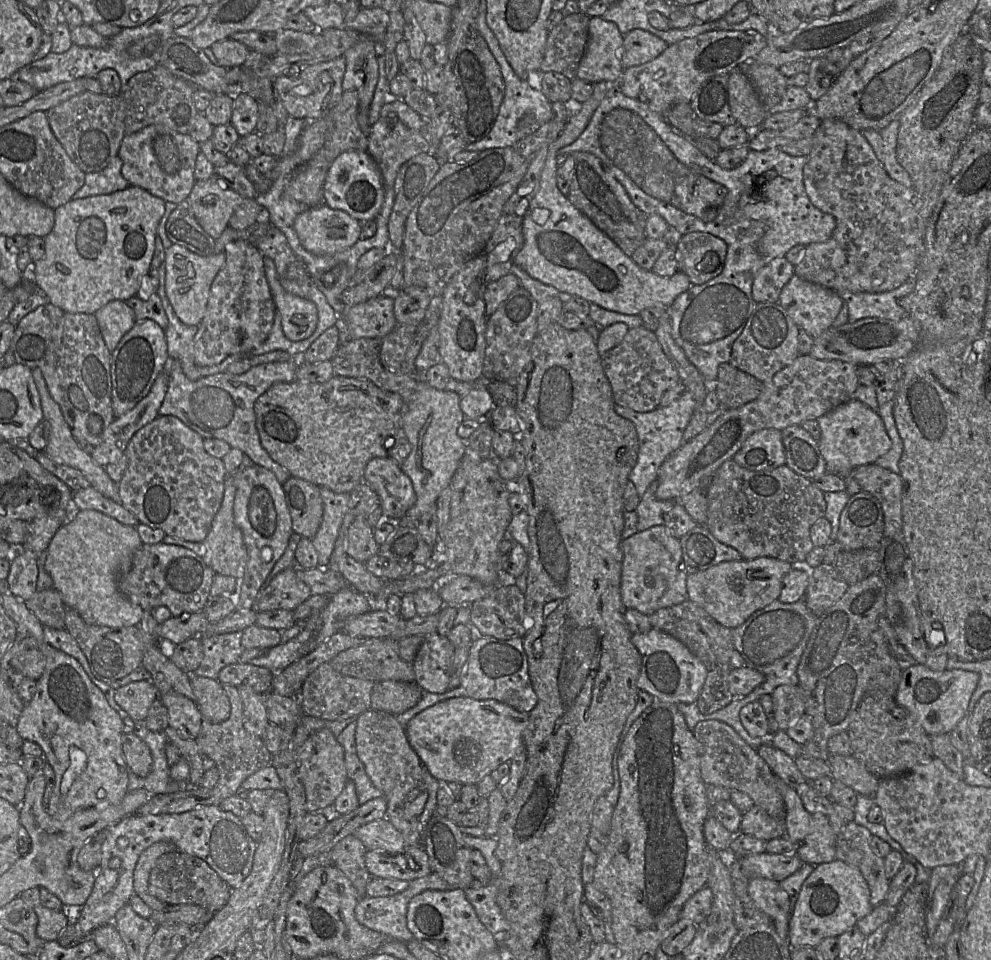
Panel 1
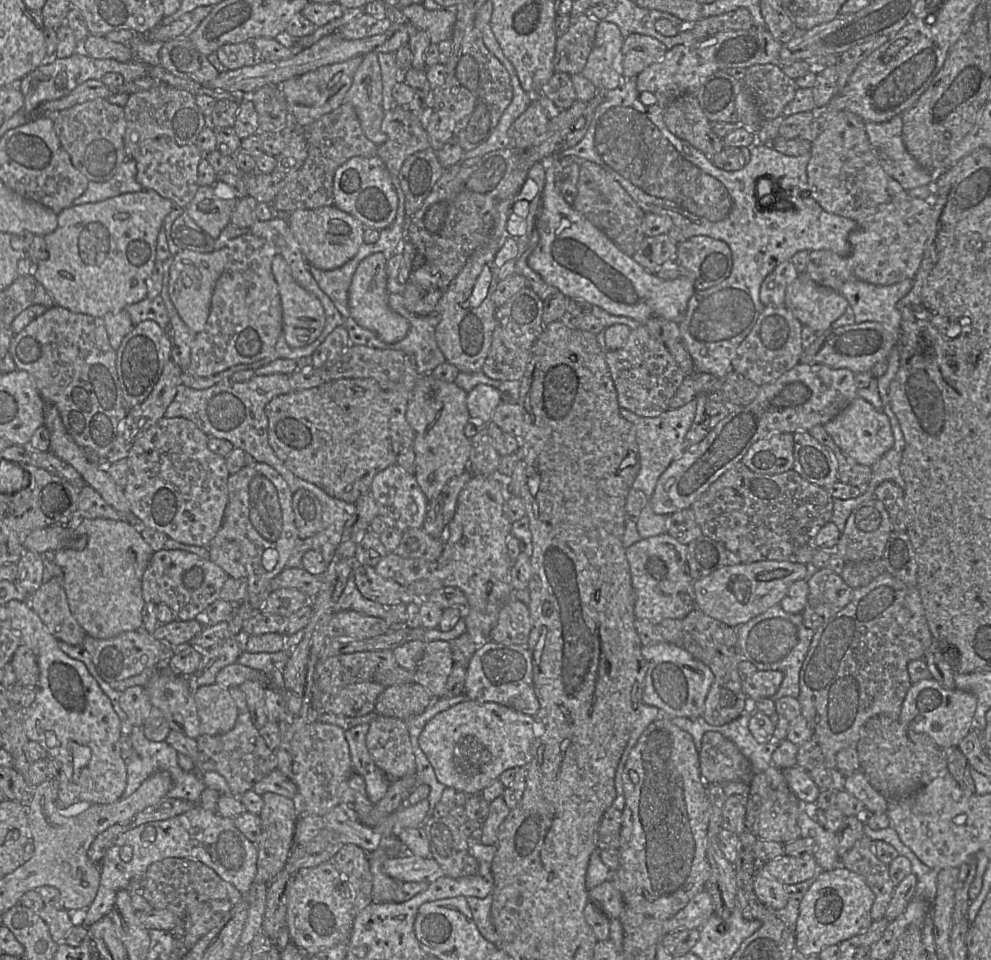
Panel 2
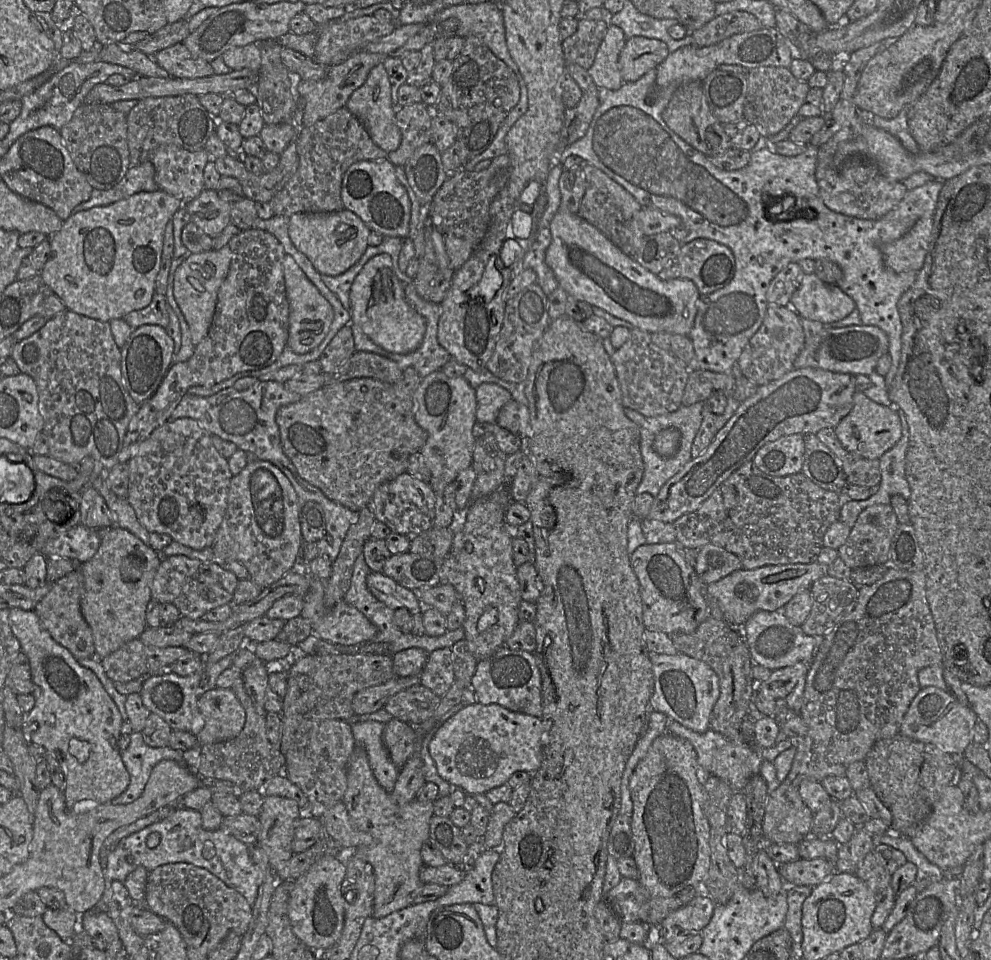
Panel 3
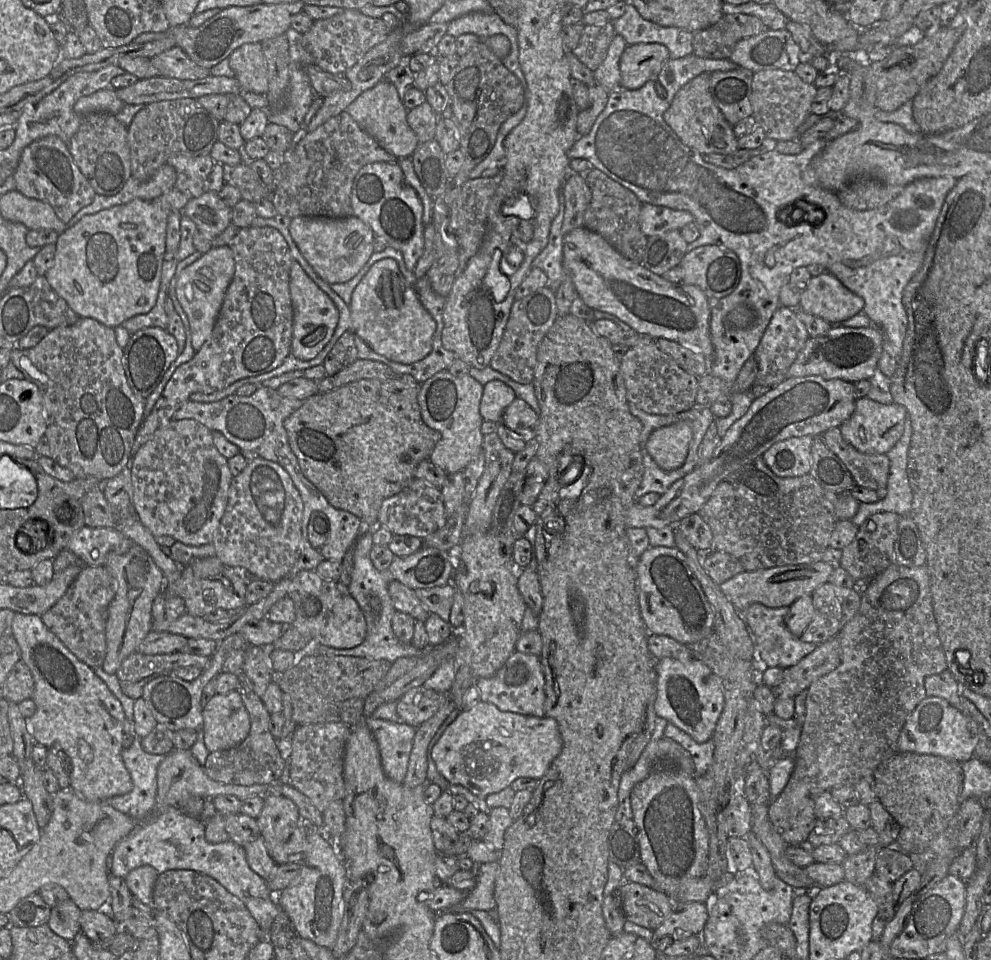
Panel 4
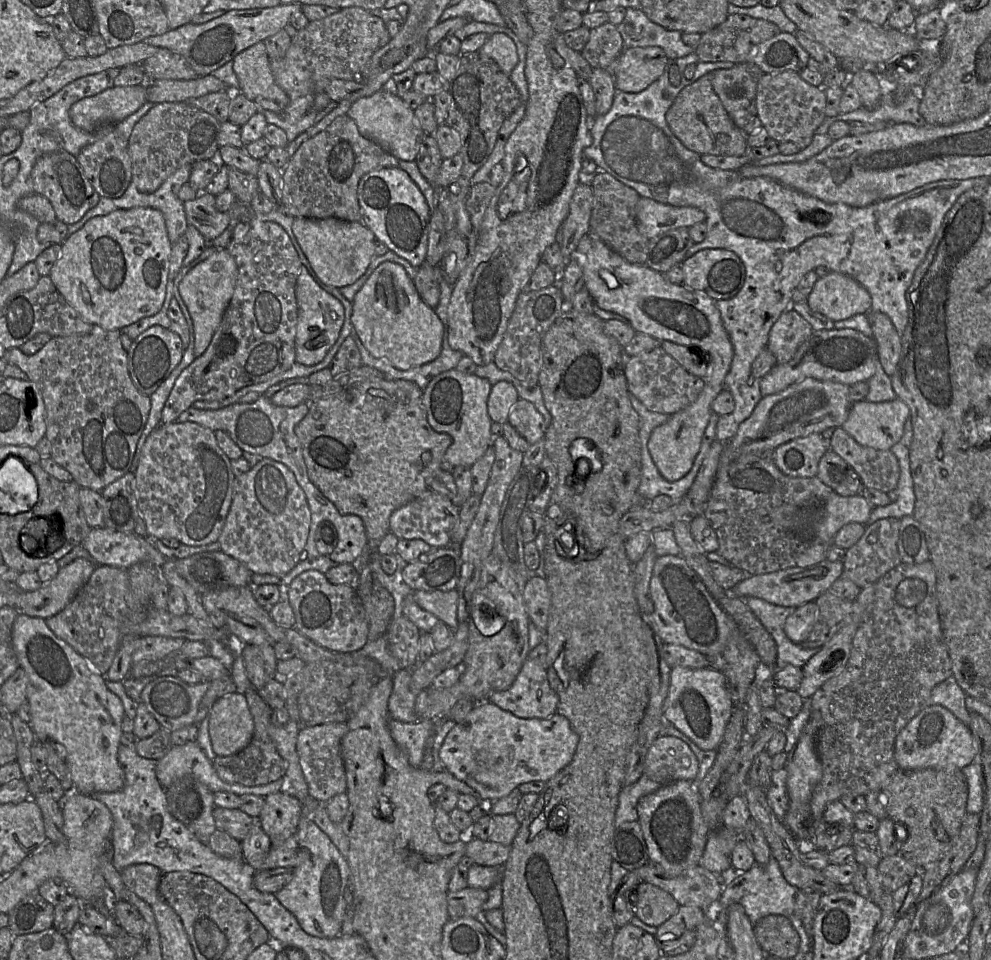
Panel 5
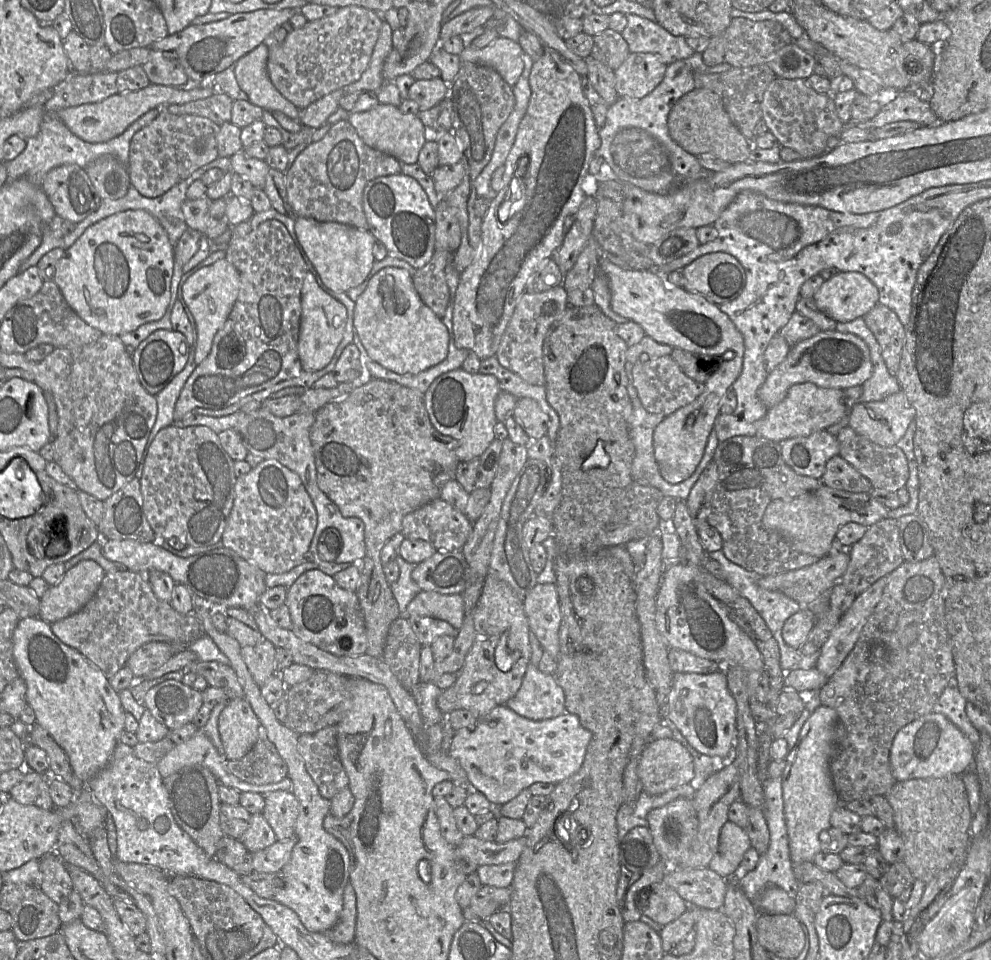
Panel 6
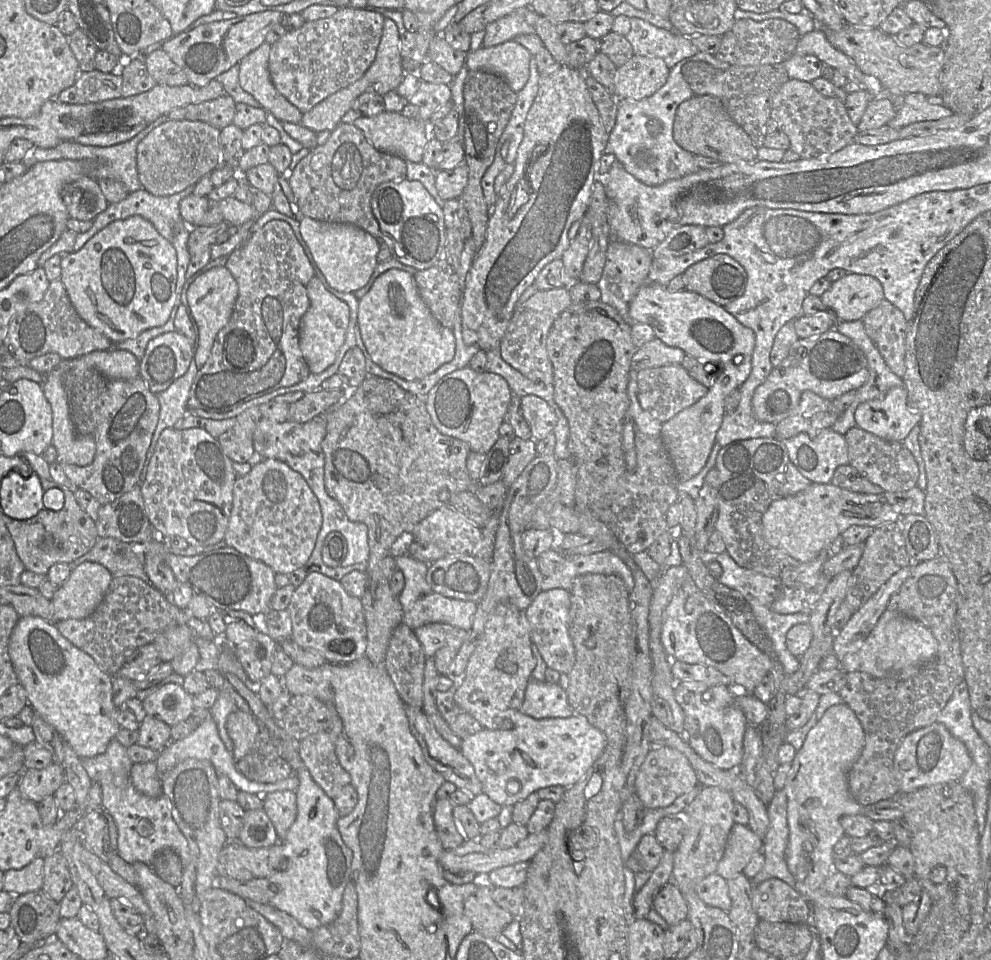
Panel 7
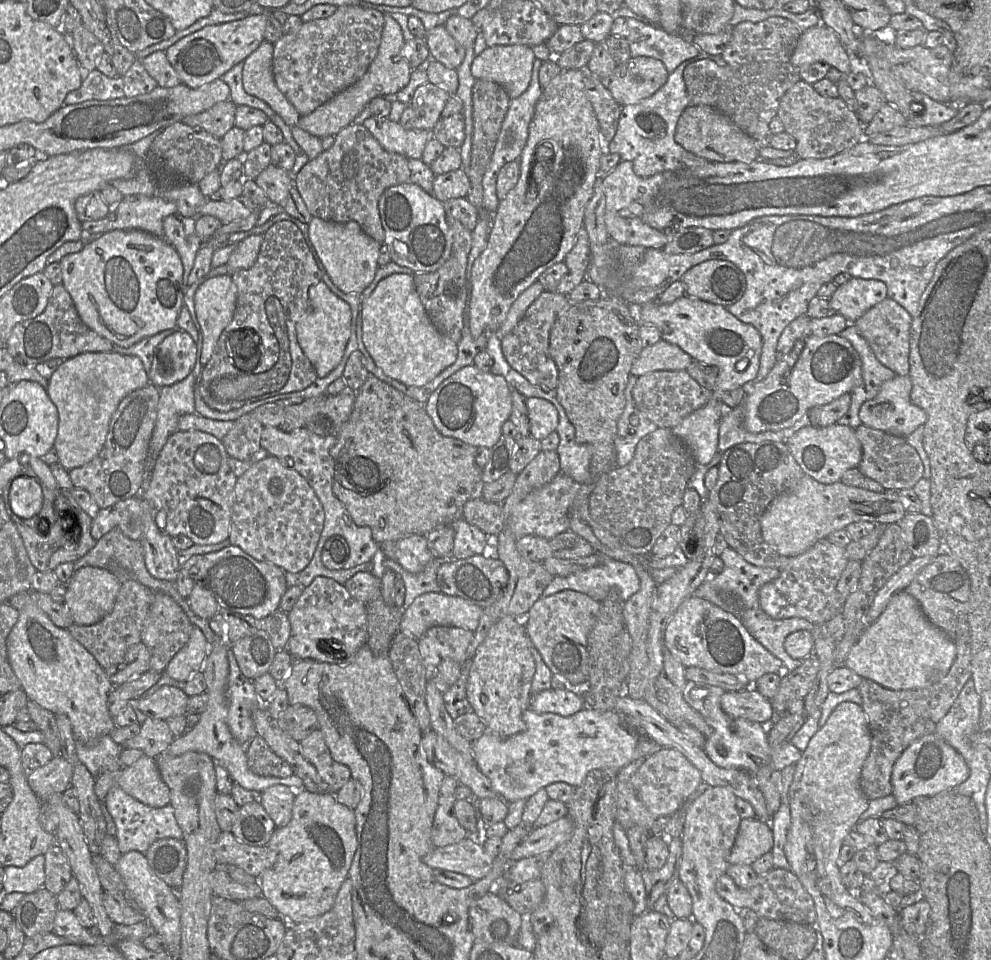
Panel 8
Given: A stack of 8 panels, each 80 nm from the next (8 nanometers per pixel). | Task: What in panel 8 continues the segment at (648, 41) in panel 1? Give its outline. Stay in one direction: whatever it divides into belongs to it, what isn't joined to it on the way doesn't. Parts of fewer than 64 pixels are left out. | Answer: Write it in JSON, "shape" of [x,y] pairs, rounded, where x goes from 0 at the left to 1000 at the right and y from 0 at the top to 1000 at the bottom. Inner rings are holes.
{"shape":[[[637,59],[624,68],[613,83],[613,92],[621,105],[637,109],[661,98],[673,84],[671,68],[656,59]]]}

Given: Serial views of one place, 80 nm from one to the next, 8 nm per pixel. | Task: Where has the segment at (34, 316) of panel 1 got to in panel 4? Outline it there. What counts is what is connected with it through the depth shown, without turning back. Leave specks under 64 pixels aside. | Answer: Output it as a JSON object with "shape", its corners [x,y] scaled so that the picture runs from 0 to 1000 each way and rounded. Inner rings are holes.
{"shape":[[[81,331],[75,339],[58,341],[48,345],[46,350],[34,361],[21,364],[13,361],[10,376],[23,389],[24,393],[35,399],[40,407],[44,423],[46,448],[44,454],[51,467],[51,476],[61,485],[70,489],[79,499],[96,498],[100,503],[119,495],[132,479],[132,469],[137,458],[139,448],[146,435],[146,417],[138,414],[131,404],[124,382],[124,364],[119,359],[115,343],[106,340],[93,331]]]}

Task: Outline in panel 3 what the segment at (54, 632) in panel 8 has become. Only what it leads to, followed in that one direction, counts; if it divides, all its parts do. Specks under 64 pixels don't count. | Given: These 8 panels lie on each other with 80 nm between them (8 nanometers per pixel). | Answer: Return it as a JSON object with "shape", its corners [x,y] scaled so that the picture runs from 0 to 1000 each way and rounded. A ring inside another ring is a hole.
{"shape":[[[11,633],[9,635],[10,654],[15,664],[20,669],[21,678],[24,679],[29,686],[31,704],[34,713],[33,724],[35,727],[35,733],[30,742],[24,744],[24,752],[22,756],[22,761],[25,765],[28,774],[32,773],[36,776],[40,776],[48,783],[62,785],[66,806],[66,816],[64,818],[64,823],[62,824],[62,826],[65,829],[67,841],[71,846],[83,848],[92,844],[94,840],[111,836],[115,831],[122,828],[128,822],[131,816],[131,807],[123,793],[123,782],[121,782],[120,780],[120,769],[123,765],[122,757],[124,750],[118,734],[108,722],[100,706],[92,698],[85,694],[82,694],[69,676],[57,669],[51,664],[50,659],[43,653],[39,643],[34,635],[23,635],[21,633]]]}

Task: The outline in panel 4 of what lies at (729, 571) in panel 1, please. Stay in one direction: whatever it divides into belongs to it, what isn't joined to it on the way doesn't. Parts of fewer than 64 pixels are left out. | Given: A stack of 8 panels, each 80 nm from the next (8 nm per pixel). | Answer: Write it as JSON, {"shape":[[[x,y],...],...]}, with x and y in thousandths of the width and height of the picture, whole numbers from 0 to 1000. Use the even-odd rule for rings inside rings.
{"shape":[[[826,584],[751,595],[727,608],[726,613],[746,639],[750,639],[760,628],[768,628],[778,633],[797,631],[808,621],[819,619],[823,613],[837,605],[842,590],[844,589]]]}

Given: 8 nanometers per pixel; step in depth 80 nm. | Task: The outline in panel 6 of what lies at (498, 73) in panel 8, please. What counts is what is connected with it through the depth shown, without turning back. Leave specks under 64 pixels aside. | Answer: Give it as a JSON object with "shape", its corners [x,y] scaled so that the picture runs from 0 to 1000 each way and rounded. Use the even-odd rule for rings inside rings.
{"shape":[[[504,38],[488,50],[470,49],[463,58],[466,65],[494,69],[518,92],[529,72],[528,55],[522,44]]]}

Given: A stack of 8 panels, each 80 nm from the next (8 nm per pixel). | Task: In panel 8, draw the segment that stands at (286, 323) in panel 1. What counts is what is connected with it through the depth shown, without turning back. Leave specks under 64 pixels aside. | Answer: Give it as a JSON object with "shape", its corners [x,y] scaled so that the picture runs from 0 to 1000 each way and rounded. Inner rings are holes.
{"shape":[[[324,292],[311,302],[312,320],[299,338],[300,354],[321,393],[329,393],[338,384],[347,370],[354,350],[355,326],[353,318],[338,307]]]}

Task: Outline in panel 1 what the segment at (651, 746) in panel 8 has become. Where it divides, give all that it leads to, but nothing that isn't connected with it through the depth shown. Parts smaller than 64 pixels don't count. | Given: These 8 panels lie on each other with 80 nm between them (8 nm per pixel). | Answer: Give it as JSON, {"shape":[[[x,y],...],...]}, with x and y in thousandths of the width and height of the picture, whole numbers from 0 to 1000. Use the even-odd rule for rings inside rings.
{"shape":[[[460,726],[454,727],[448,730],[444,730],[438,733],[435,736],[432,736],[419,745],[409,757],[409,763],[411,766],[411,770],[413,775],[423,788],[427,798],[444,815],[461,815],[465,818],[479,818],[486,814],[486,811],[496,805],[499,801],[502,801],[506,796],[515,795],[515,793],[520,789],[523,784],[529,782],[529,774],[528,774],[528,763],[532,758],[534,753],[534,743],[524,742],[518,736],[504,731],[498,728],[491,729],[480,729],[475,726]]]}

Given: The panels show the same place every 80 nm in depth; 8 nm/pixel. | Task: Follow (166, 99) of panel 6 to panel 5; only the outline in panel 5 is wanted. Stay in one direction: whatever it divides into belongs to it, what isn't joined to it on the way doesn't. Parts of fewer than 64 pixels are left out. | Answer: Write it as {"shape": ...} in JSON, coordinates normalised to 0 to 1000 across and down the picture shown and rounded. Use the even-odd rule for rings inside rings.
{"shape":[[[147,86],[112,91],[76,106],[70,114],[70,122],[79,134],[95,139],[104,130],[124,126],[147,106]]]}

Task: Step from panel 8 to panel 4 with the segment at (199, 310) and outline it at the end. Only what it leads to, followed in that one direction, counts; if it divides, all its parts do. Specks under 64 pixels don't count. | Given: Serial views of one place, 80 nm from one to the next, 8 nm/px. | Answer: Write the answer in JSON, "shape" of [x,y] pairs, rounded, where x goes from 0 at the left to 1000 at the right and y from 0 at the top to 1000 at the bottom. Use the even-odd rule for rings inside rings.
{"shape":[[[231,255],[214,257],[201,270],[189,277],[182,285],[178,297],[178,307],[188,326],[193,343],[194,360],[197,368],[213,350],[223,323],[229,301],[235,292],[237,273]]]}

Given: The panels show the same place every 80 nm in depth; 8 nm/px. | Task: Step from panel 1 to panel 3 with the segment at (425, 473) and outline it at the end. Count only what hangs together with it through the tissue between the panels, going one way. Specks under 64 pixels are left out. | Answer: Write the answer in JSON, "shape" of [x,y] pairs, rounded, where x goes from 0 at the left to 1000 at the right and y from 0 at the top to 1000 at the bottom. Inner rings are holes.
{"shape":[[[445,385],[436,388],[425,395],[418,410],[418,434],[421,442],[430,449],[432,455],[424,472],[435,492],[433,505],[439,514],[445,513],[452,504],[459,501],[462,495],[475,486],[477,469],[480,456],[476,452],[476,446],[480,438],[480,410],[477,404],[467,392],[454,394]]]}

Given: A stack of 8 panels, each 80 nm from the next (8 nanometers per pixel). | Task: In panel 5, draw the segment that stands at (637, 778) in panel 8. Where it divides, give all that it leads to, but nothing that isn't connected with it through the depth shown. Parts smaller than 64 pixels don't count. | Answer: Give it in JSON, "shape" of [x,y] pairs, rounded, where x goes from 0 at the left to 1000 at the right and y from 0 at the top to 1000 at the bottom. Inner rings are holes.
{"shape":[[[677,767],[663,768],[653,781],[649,806],[666,819],[684,814],[699,814],[704,794],[692,774]]]}

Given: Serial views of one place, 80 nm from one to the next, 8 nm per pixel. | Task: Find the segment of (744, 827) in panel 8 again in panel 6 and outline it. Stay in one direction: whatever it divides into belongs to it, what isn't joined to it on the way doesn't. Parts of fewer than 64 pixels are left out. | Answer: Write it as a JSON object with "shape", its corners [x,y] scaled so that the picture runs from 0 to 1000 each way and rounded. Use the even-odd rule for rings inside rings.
{"shape":[[[734,855],[727,868],[725,885],[714,904],[733,917],[739,917],[758,877],[751,863]]]}

